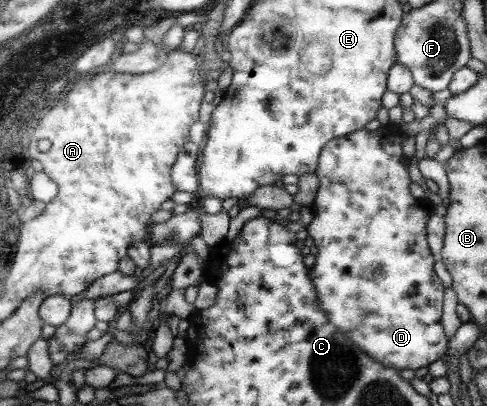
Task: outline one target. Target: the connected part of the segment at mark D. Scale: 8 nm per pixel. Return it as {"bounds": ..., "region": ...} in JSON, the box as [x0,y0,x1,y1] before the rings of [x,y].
{"bounds":[306,124,448,370],"region":[[[397,124],[381,125],[377,130],[366,131],[364,128],[355,132],[350,132],[345,136],[337,137],[329,140],[321,148],[318,158],[318,165],[315,169],[315,176],[319,181],[319,186],[314,196],[311,207],[314,208],[313,219],[306,226],[308,233],[308,243],[313,244],[317,248],[315,262],[312,267],[308,268],[307,276],[315,288],[315,300],[319,303],[321,312],[327,318],[329,324],[333,324],[335,328],[339,328],[341,336],[348,338],[349,342],[357,344],[357,348],[361,348],[367,356],[371,356],[375,362],[386,366],[393,367],[396,370],[403,368],[427,367],[431,362],[439,358],[443,358],[446,354],[448,346],[448,338],[443,335],[440,318],[442,314],[443,288],[439,278],[433,271],[433,258],[425,241],[425,225],[429,217],[430,204],[419,199],[411,197],[408,185],[412,182],[411,175],[405,170],[404,165],[407,160],[401,152],[400,141],[406,137],[405,133]]]}

